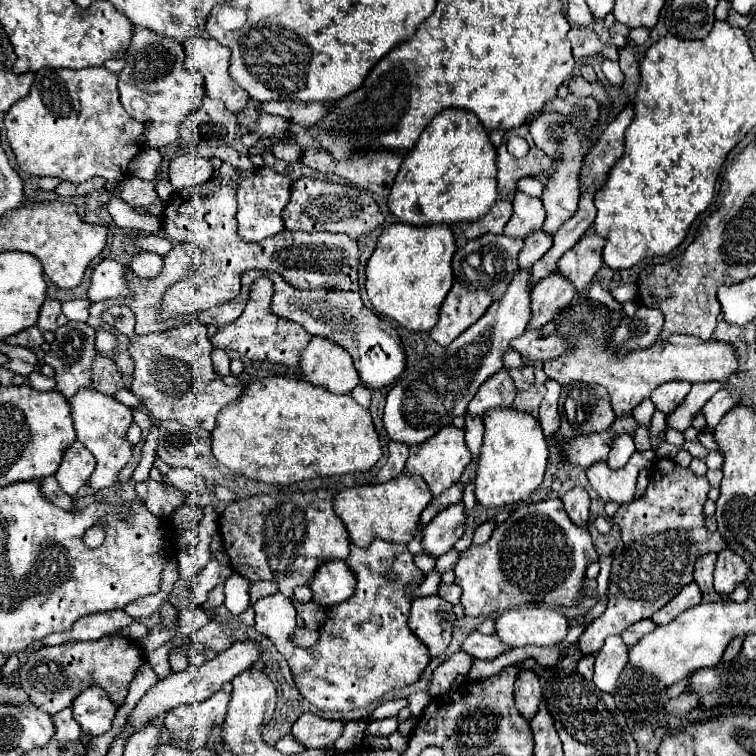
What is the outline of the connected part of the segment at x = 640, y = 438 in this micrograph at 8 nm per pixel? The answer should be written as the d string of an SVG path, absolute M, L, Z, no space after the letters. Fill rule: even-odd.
M640 425L640 430L636 430L636 434L634 434L634 443L638 452L644 452L644 450L652 448L650 446L650 432L648 427Z

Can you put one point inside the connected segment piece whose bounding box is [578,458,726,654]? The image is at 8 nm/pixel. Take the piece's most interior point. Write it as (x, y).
(664, 532)

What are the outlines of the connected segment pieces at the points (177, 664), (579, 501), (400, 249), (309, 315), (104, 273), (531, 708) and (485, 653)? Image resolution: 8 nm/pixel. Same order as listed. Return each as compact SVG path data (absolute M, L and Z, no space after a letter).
M180 646L180 648L170 650L170 654L168 654L168 662L170 662L172 672L182 672L182 670L188 666L188 648Z
M572 488L570 492L566 492L562 496L562 502L564 502L564 510L568 512L570 520L574 524L580 524L580 526L586 526L588 518L590 518L590 496L584 488Z
M390 224L378 238L378 246L366 264L366 292L368 298L380 314L386 314L400 322L404 328L412 332L430 332L438 322L438 310L450 292L452 286L452 256L456 252L454 236L450 226L434 224L434 226L408 226L408 224Z
M266 272L266 276L274 282L274 298L272 312L280 318L290 318L306 328L306 332L322 336L338 346L342 346L350 356L360 360L360 344L356 344L356 336L364 332L364 328L380 328L380 318L364 306L360 292L336 292L336 290L296 290L290 286L280 274Z
M102 260L94 268L88 298L92 302L106 298L132 298L132 288L128 288L126 280L126 266L116 260Z
M522 670L516 678L514 696L516 696L518 712L530 720L536 714L538 704L542 700L542 686L538 674L532 670Z
M474 630L464 640L462 650L472 654L474 658L482 658L482 660L492 660L492 658L506 652L506 648L496 640L496 636L486 636L486 634L480 634L478 630Z

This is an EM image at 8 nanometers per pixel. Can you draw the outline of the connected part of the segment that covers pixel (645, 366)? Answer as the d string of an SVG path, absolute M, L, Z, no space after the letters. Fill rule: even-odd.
M576 296L568 310L562 310L554 322L560 322L562 334L572 334L576 338L576 348L560 358L544 362L544 372L548 378L558 380L560 384L568 384L570 380L582 380L588 384L604 386L610 394L610 404L616 414L632 412L642 400L650 398L652 390L664 382L684 380L690 384L700 382L724 382L728 376L736 374L740 360L736 356L736 348L732 344L720 344L720 340L700 340L684 334L674 334L664 342L664 348L656 344L646 350L636 350L628 356L612 354L606 350L604 320L608 320L610 310L602 304L588 300L586 296Z

